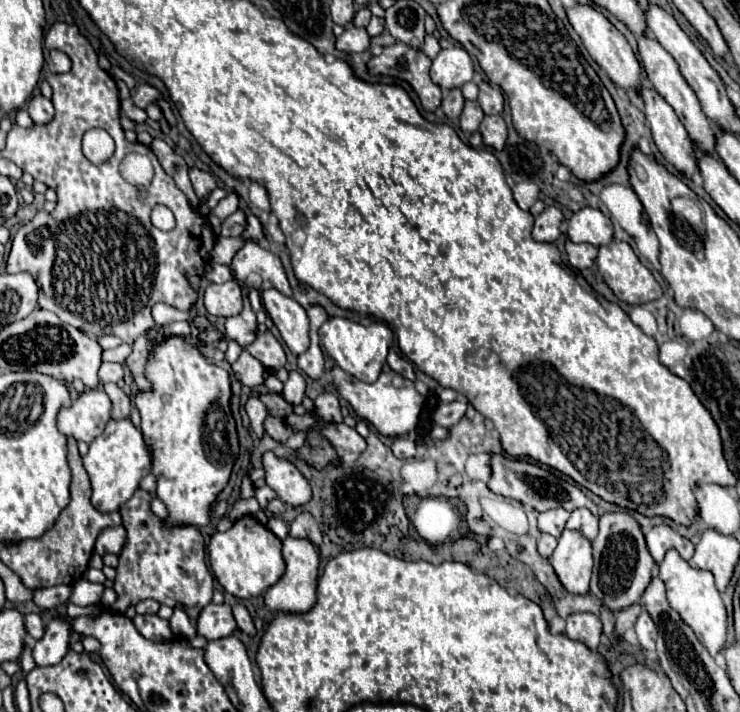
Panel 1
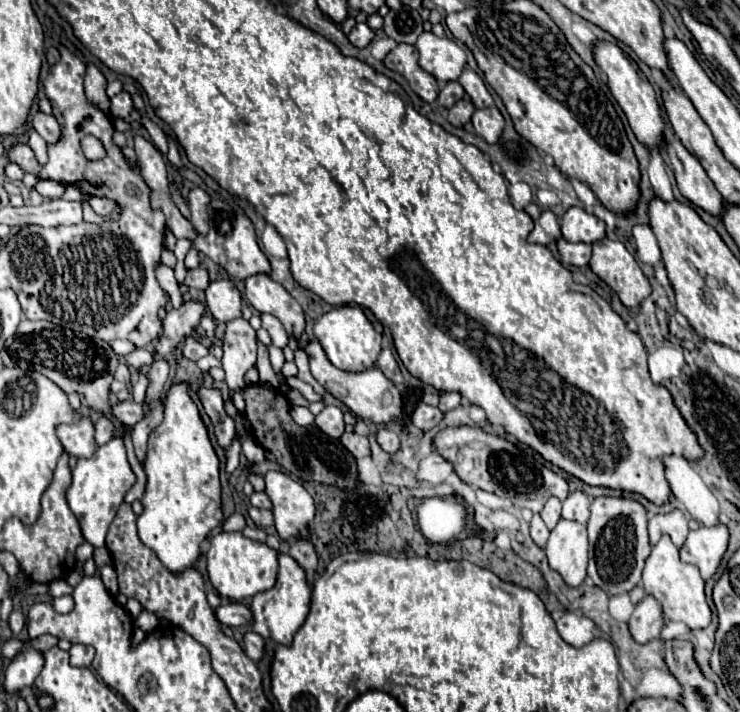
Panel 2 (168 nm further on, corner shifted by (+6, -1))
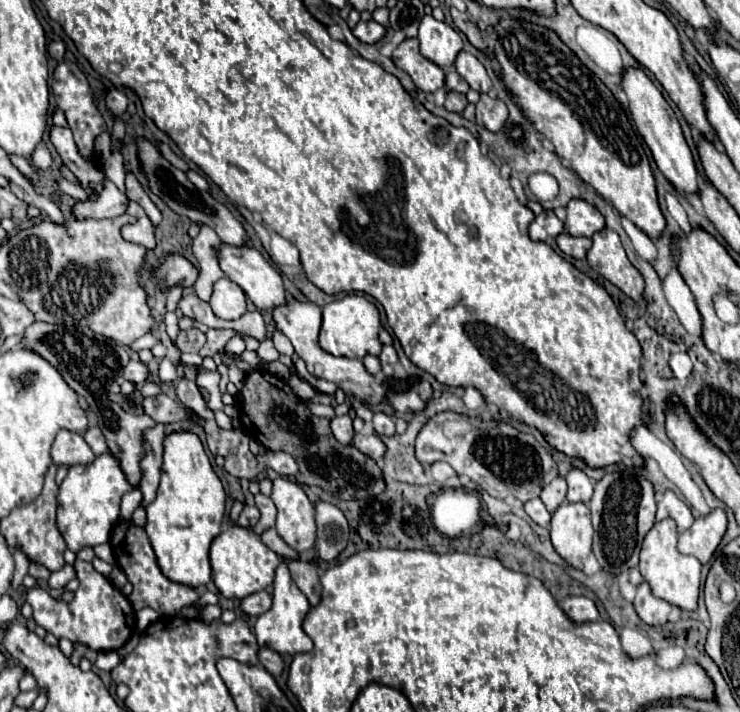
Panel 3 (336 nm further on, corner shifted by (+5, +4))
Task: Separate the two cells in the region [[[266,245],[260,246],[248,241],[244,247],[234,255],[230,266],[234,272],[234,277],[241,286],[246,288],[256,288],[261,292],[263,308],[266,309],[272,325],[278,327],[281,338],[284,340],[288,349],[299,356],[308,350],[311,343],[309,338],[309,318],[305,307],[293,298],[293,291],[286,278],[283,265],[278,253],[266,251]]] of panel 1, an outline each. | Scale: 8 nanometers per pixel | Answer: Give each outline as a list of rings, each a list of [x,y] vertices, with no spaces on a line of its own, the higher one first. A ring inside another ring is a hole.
[[[251,241],[245,243],[230,262],[235,280],[246,288],[256,288],[260,292],[277,289],[287,297],[293,297],[278,253],[274,255],[266,248],[266,245],[260,246]]]
[[[265,289],[261,292],[261,296],[263,308],[266,309],[272,325],[278,327],[288,349],[295,356],[302,355],[311,343],[309,318],[305,307],[293,297],[287,297],[277,289]]]

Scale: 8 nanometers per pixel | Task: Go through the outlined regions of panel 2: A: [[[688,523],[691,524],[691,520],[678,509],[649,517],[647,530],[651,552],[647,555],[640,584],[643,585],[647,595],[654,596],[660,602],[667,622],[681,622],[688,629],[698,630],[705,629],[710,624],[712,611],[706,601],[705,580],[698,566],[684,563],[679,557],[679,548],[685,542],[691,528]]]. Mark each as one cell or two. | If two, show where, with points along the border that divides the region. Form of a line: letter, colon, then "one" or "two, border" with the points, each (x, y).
A: two, border (651, 545), (665, 534), (678, 548)

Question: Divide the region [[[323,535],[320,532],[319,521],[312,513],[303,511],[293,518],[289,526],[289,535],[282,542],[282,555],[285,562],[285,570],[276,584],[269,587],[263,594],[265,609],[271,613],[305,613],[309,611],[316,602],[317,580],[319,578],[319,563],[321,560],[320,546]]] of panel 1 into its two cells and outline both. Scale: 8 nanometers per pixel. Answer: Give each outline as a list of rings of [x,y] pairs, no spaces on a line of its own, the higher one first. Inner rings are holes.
[[[303,511],[303,513],[300,513],[293,518],[293,521],[289,526],[289,535],[292,535],[292,537],[308,539],[319,547],[323,542],[319,521],[316,520],[314,515],[309,513],[309,511]]]
[[[287,535],[282,542],[282,555],[285,562],[285,570],[276,584],[269,587],[263,594],[265,609],[271,613],[305,613],[309,611],[316,602],[317,580],[319,578],[319,563],[321,560],[320,547],[312,541],[300,537]]]

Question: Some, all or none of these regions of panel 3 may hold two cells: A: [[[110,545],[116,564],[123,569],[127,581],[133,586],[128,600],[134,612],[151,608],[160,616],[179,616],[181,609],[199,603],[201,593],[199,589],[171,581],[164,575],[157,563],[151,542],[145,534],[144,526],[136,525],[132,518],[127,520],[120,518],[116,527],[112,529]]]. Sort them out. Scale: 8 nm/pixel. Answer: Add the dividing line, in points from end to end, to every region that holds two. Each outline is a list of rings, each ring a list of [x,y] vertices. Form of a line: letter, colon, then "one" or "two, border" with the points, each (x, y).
A: one

